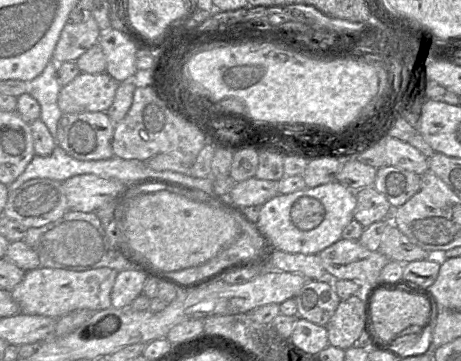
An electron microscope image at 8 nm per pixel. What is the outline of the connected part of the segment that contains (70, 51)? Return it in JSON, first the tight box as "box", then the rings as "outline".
{"box":[53,17,101,63],"outline":[[[93,17],[80,23],[66,23],[56,44],[53,60],[57,63],[76,61],[98,42],[101,30]]]}

